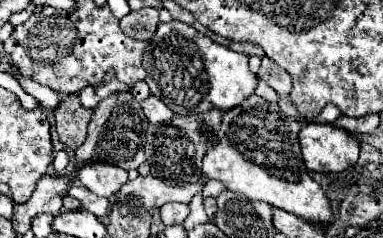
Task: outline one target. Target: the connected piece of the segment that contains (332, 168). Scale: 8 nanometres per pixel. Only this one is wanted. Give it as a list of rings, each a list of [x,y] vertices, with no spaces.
[[[303,124],[299,144],[303,162],[313,172],[343,172],[359,158],[357,138],[335,124]]]

